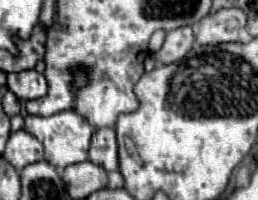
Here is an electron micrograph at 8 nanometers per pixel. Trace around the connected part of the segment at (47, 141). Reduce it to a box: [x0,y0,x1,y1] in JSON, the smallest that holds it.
[23,111,93,171]

